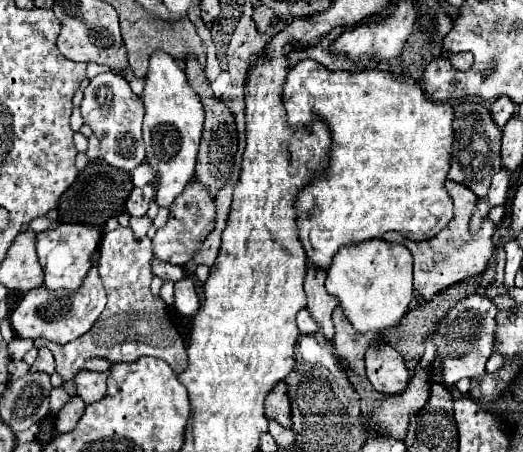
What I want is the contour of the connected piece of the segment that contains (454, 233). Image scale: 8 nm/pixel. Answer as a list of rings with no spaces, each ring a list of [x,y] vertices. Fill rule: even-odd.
[[[447,181],[445,191],[449,191],[449,195],[453,197],[453,203],[455,203],[455,215],[447,223],[447,227],[441,229],[433,239],[425,239],[425,241],[403,239],[401,241],[413,255],[415,291],[421,293],[425,299],[431,299],[435,293],[443,291],[445,287],[449,287],[453,283],[459,283],[467,277],[483,273],[487,269],[491,257],[493,257],[491,237],[495,233],[495,225],[483,225],[477,235],[469,233],[469,219],[471,219],[473,207],[477,203],[477,195],[455,181]]]

